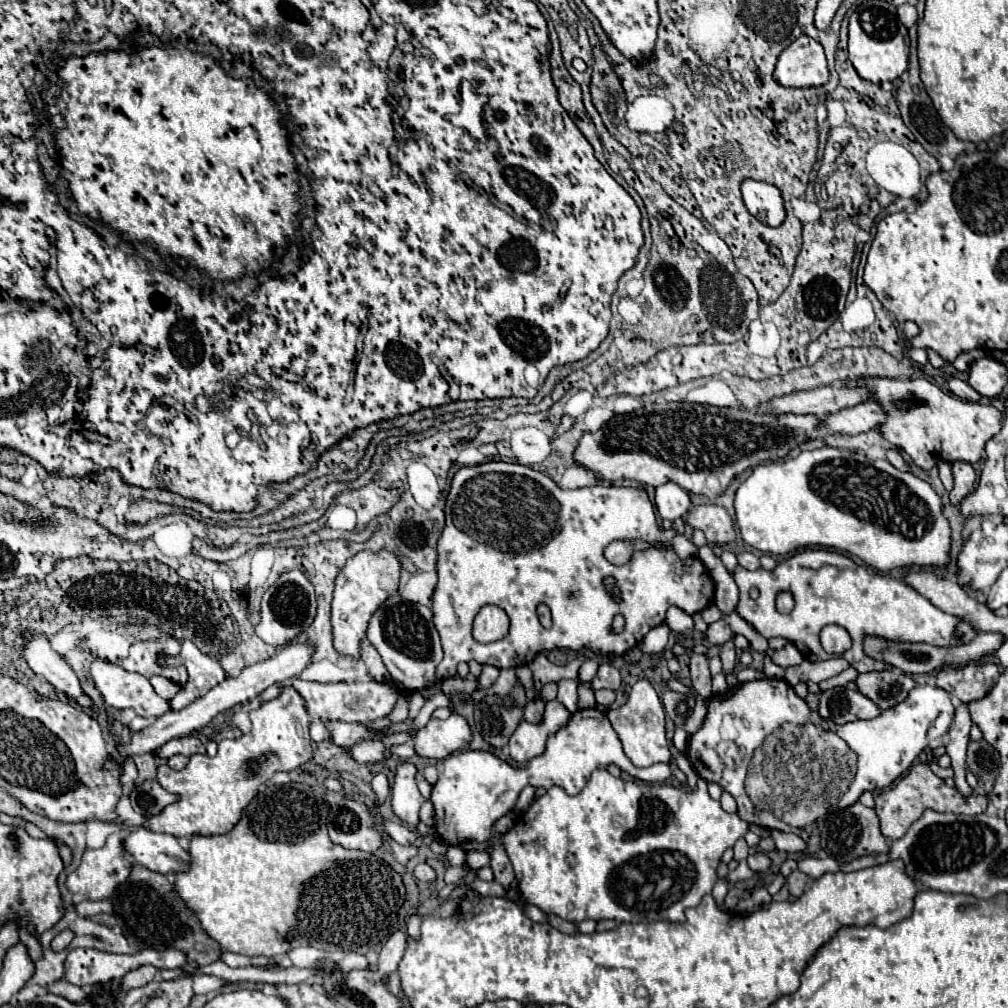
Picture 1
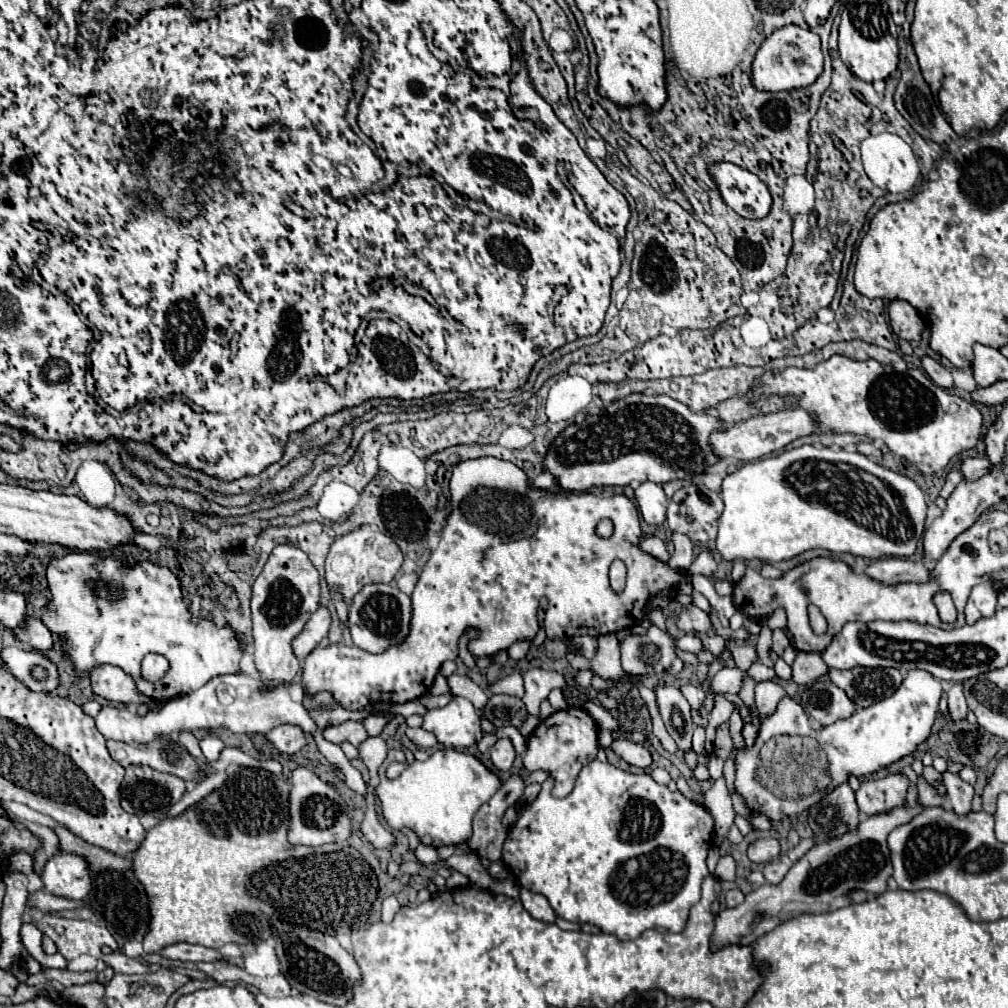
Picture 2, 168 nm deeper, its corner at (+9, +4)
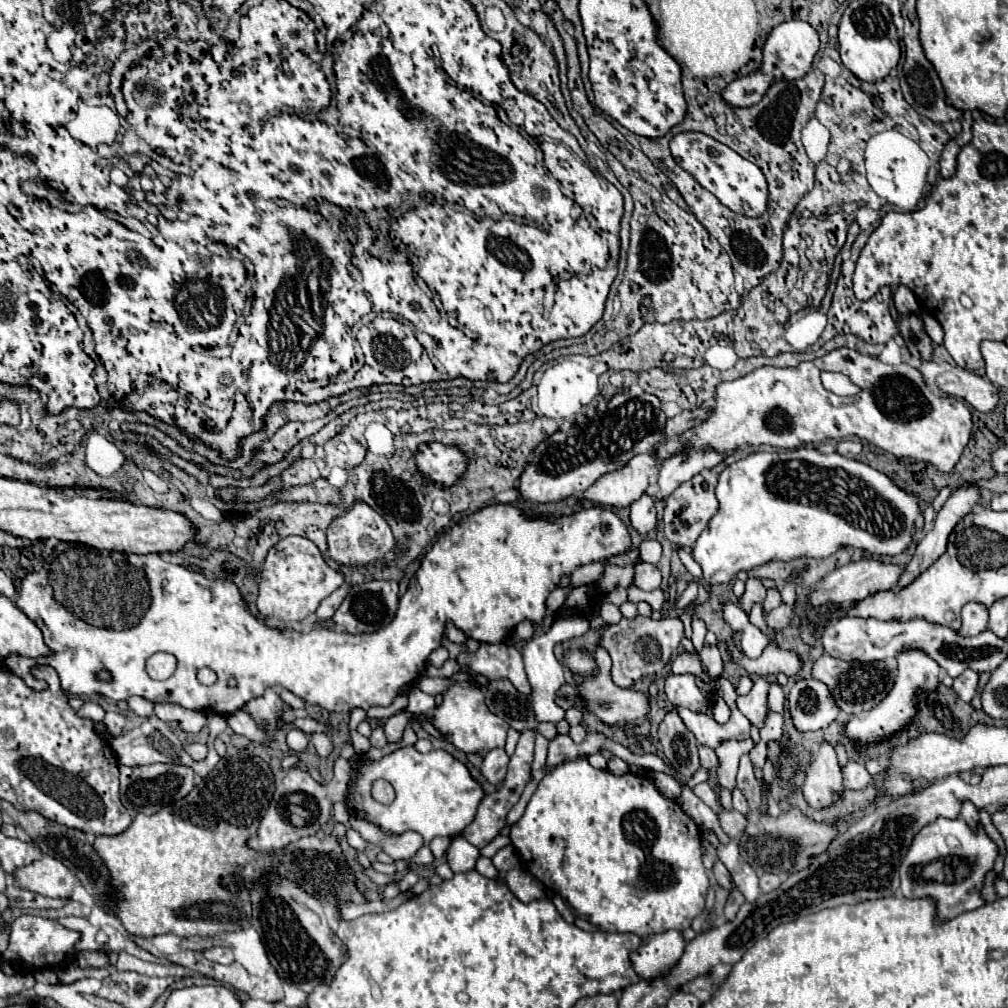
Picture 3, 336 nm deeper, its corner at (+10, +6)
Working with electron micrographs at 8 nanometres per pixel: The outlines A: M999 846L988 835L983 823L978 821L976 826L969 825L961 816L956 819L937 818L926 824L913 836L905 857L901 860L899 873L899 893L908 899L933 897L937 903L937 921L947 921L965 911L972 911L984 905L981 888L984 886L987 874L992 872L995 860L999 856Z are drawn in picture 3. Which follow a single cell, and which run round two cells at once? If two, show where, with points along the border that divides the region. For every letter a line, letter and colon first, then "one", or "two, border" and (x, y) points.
A: one

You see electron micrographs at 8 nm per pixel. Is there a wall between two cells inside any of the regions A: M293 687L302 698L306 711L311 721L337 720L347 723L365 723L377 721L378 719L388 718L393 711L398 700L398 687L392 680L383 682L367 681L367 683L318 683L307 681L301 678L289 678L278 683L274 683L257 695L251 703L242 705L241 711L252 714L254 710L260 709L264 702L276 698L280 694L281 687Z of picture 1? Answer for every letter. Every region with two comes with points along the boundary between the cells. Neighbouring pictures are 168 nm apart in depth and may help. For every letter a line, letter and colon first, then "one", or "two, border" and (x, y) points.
A: one

